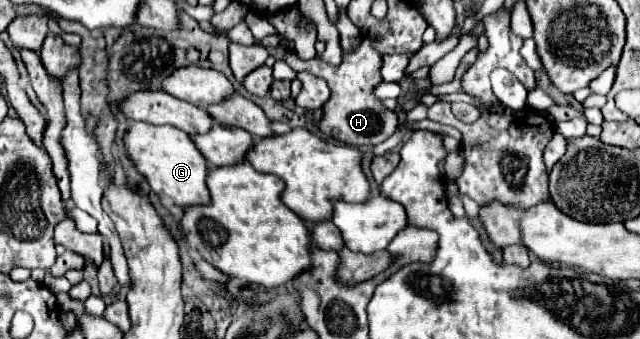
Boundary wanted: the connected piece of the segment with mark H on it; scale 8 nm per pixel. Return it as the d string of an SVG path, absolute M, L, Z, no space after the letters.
M364 38L356 52L346 54L342 58L340 66L330 66L318 58L304 62L296 56L294 50L286 50L286 56L284 56L284 60L290 64L292 70L294 68L306 70L306 72L320 76L328 82L332 96L322 106L324 118L318 124L318 128L328 138L334 138L334 140L350 144L350 146L368 146L368 144L376 146L376 144L388 140L398 126L396 112L384 108L384 104L372 96L372 88L382 82L382 78L380 78L380 54L374 50L374 42L376 42L374 38Z

